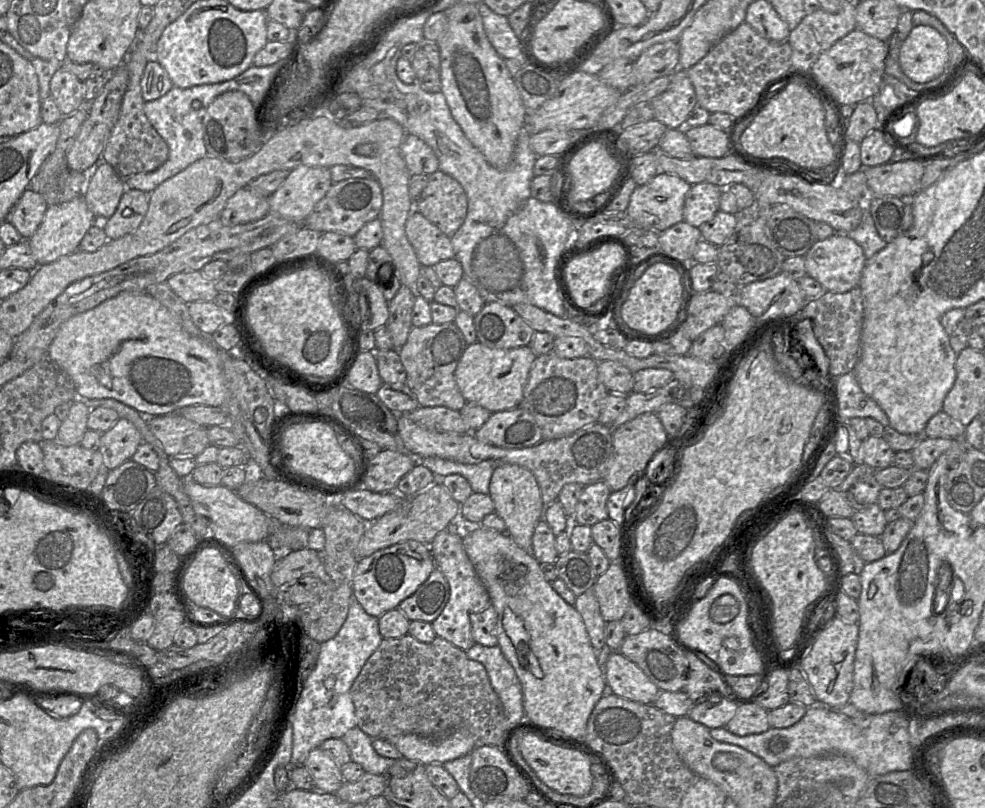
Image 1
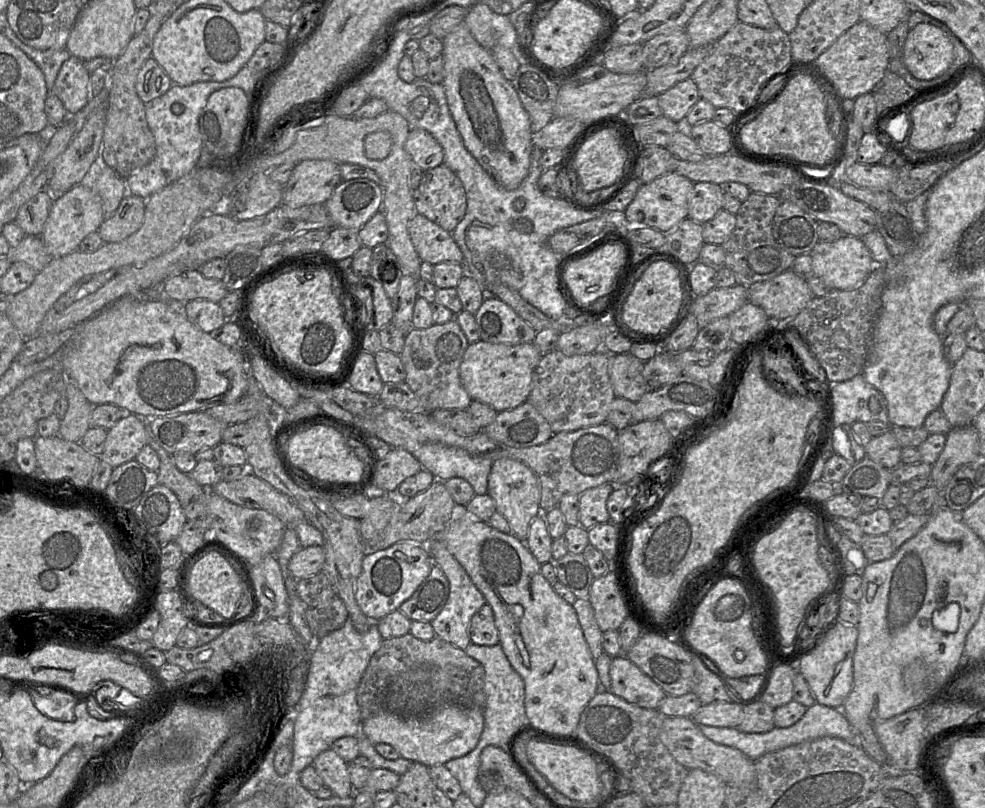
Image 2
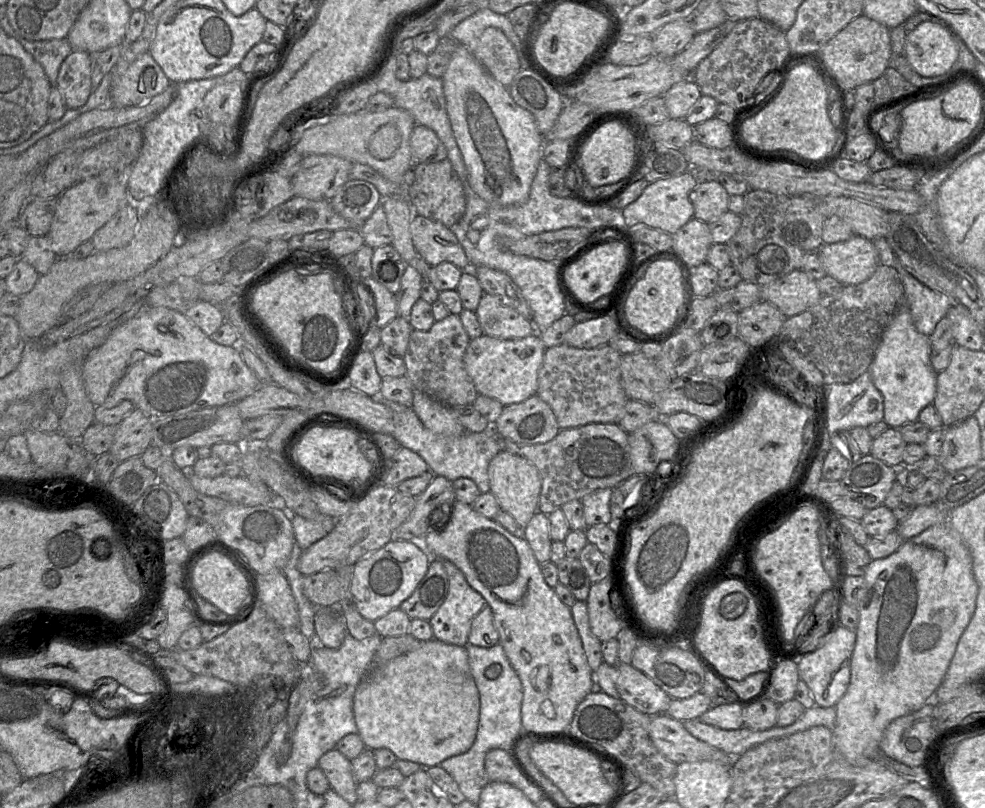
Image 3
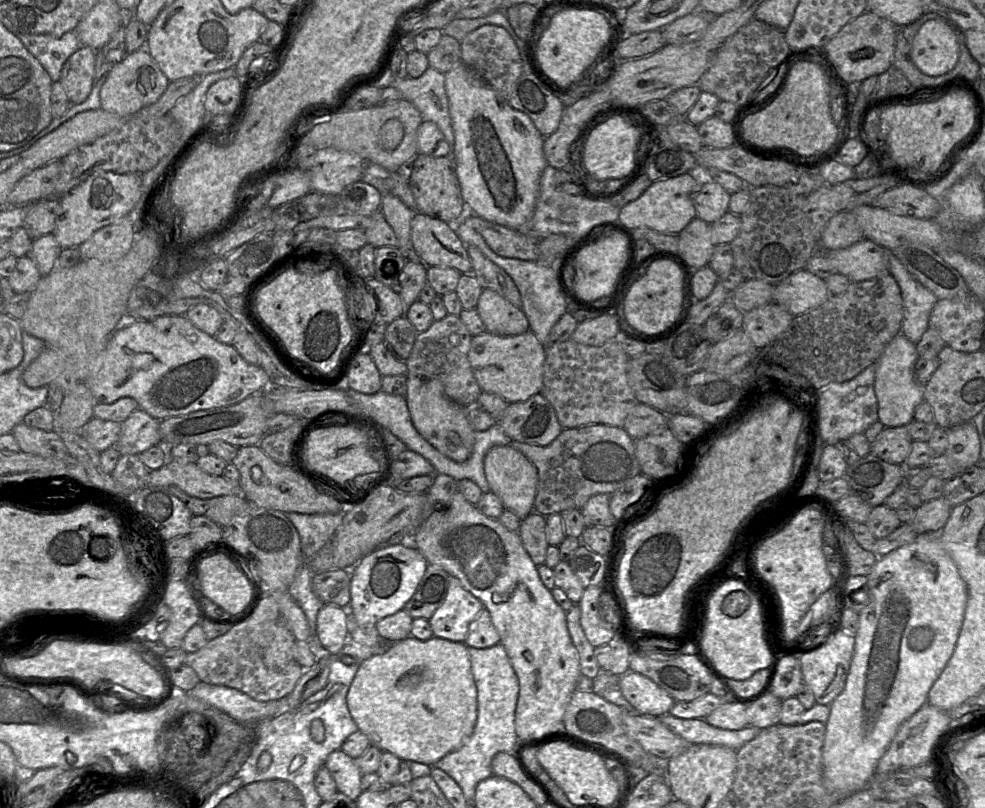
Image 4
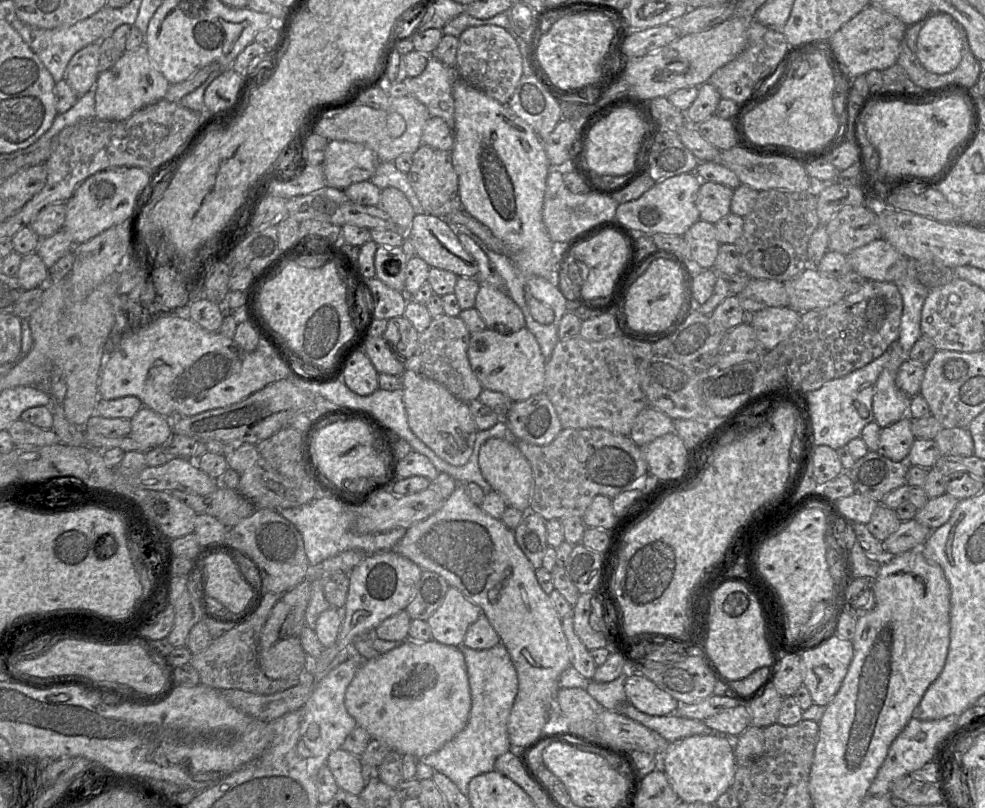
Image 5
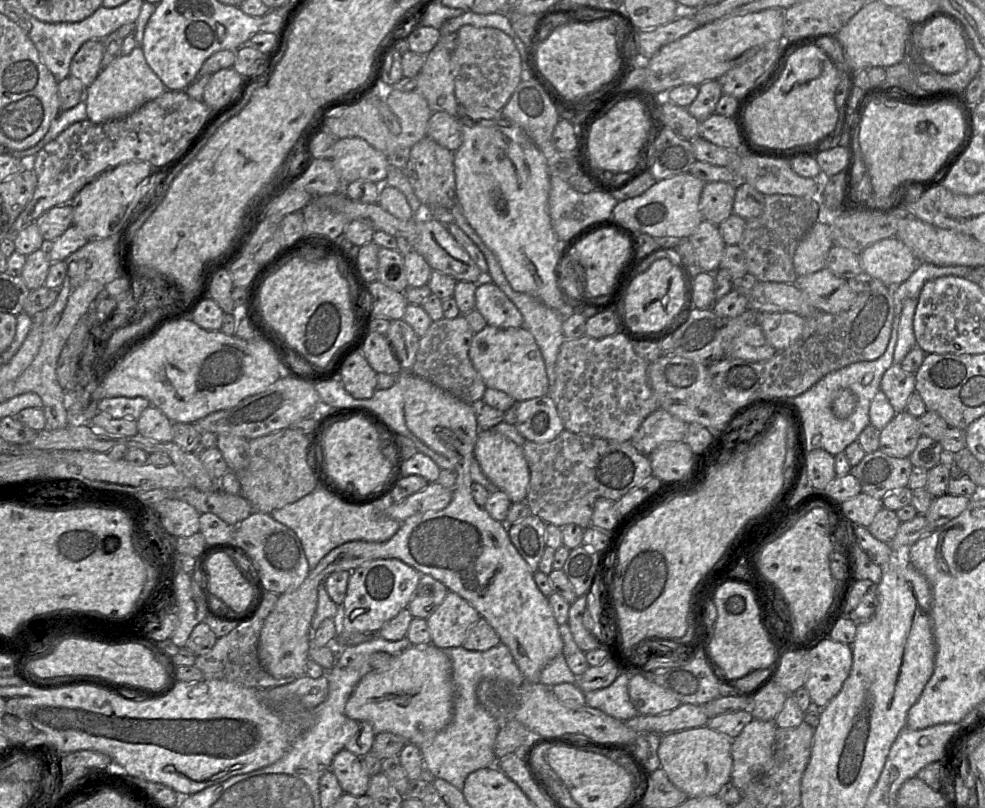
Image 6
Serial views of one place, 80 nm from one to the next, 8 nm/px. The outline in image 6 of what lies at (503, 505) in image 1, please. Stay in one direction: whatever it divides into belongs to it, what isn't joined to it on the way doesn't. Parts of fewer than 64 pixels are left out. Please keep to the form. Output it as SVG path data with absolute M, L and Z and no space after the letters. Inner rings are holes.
M480 429L473 455L485 476L498 489L505 492L512 503L526 500L530 471L521 446L499 432L491 429Z

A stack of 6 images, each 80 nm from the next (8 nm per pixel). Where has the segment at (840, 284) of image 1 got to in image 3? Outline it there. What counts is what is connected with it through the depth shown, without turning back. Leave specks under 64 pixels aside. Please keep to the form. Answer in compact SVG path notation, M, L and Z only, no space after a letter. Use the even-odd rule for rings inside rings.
M859 235L846 241L823 244L816 252L826 274L845 286L868 280L879 265L872 240Z

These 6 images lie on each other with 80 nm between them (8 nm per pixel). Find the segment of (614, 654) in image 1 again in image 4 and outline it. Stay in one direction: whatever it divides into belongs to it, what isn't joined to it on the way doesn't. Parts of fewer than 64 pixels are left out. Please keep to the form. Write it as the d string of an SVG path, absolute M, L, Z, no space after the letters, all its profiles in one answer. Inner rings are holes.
M628 671L621 675L619 689L637 713L650 716L668 714L676 700L650 678Z

